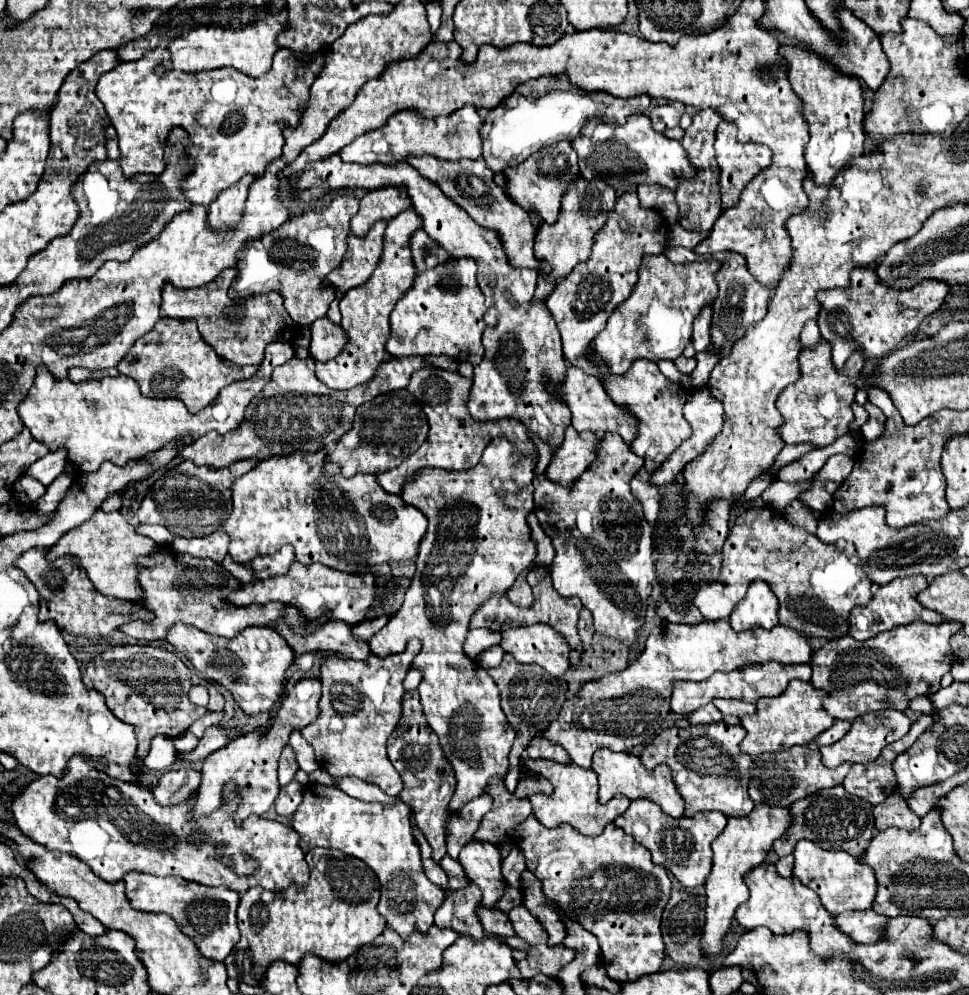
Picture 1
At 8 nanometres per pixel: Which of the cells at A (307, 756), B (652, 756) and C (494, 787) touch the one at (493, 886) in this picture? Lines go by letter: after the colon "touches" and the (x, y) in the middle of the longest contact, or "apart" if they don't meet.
A: apart
B: apart
C: touches (485, 841)

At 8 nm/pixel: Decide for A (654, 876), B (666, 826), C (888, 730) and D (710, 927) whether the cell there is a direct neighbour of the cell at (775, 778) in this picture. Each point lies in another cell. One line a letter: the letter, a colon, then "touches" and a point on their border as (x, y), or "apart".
A: apart
B: apart
C: touches (828, 766)
D: touches (772, 804)

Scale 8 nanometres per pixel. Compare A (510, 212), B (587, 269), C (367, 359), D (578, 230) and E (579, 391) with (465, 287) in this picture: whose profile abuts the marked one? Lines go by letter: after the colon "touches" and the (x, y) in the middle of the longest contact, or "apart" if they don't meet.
A: apart
B: apart
C: touches (391, 313)
D: apart
E: apart

